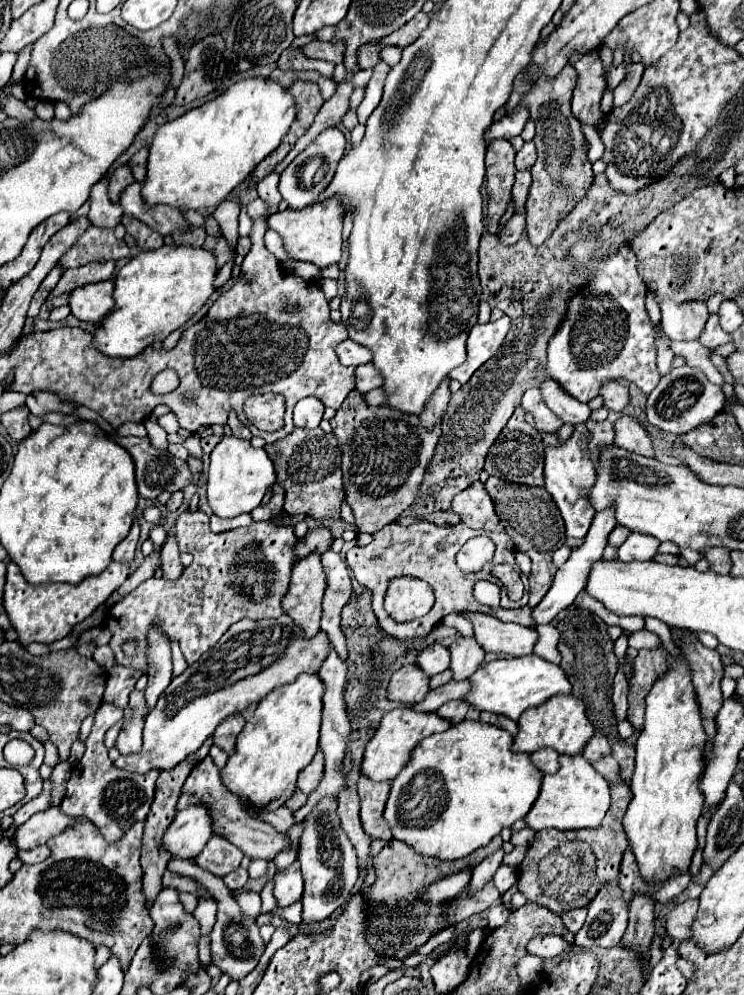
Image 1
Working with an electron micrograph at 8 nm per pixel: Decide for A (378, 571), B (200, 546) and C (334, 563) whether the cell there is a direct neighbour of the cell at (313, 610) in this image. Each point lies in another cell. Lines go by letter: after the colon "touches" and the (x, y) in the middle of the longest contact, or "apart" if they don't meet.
A: apart
B: touches (288, 587)
C: touches (324, 591)

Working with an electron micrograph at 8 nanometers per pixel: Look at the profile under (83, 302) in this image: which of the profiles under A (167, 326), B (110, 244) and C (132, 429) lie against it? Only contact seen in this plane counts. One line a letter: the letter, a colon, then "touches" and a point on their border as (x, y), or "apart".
A: touches (113, 299)
B: apart
C: apart

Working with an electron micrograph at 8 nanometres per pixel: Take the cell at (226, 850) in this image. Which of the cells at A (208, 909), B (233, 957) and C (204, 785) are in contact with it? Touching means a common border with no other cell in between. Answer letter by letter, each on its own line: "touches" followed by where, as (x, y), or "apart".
A: apart
B: touches (207, 870)
C: touches (230, 842)

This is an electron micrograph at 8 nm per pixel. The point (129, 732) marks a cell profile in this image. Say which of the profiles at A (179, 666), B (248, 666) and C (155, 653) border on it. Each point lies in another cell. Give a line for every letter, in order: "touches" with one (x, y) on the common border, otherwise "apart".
A: apart
B: touches (142, 739)
C: touches (143, 702)

